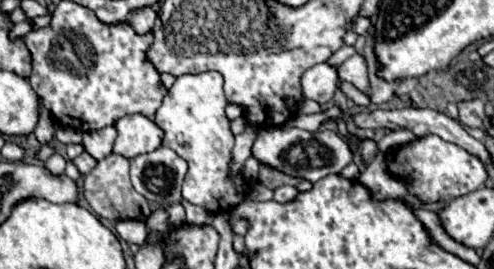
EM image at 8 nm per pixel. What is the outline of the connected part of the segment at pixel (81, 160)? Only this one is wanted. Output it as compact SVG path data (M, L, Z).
M83 152L83 154L81 154L81 156L77 156L73 162L75 162L75 166L79 168L79 172L81 172L83 176L85 176L85 174L89 174L89 172L97 166L97 160L95 160L89 152Z

